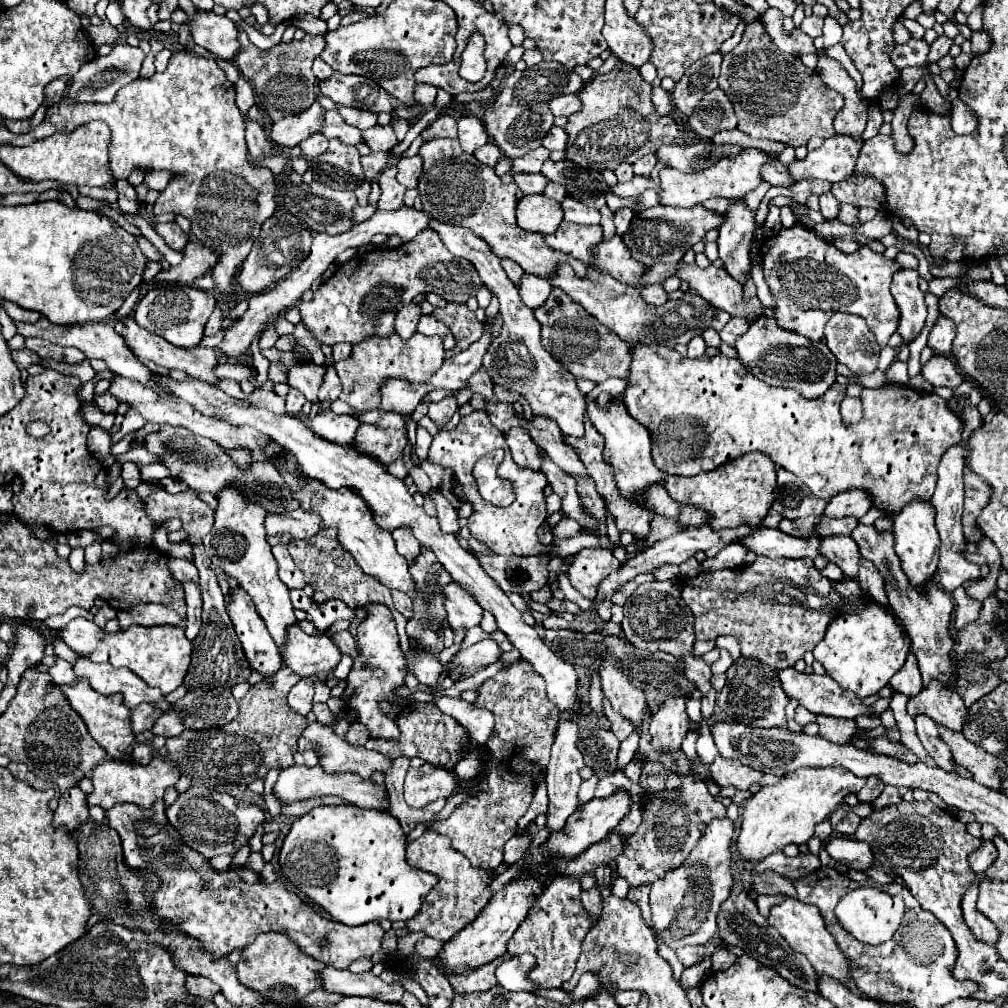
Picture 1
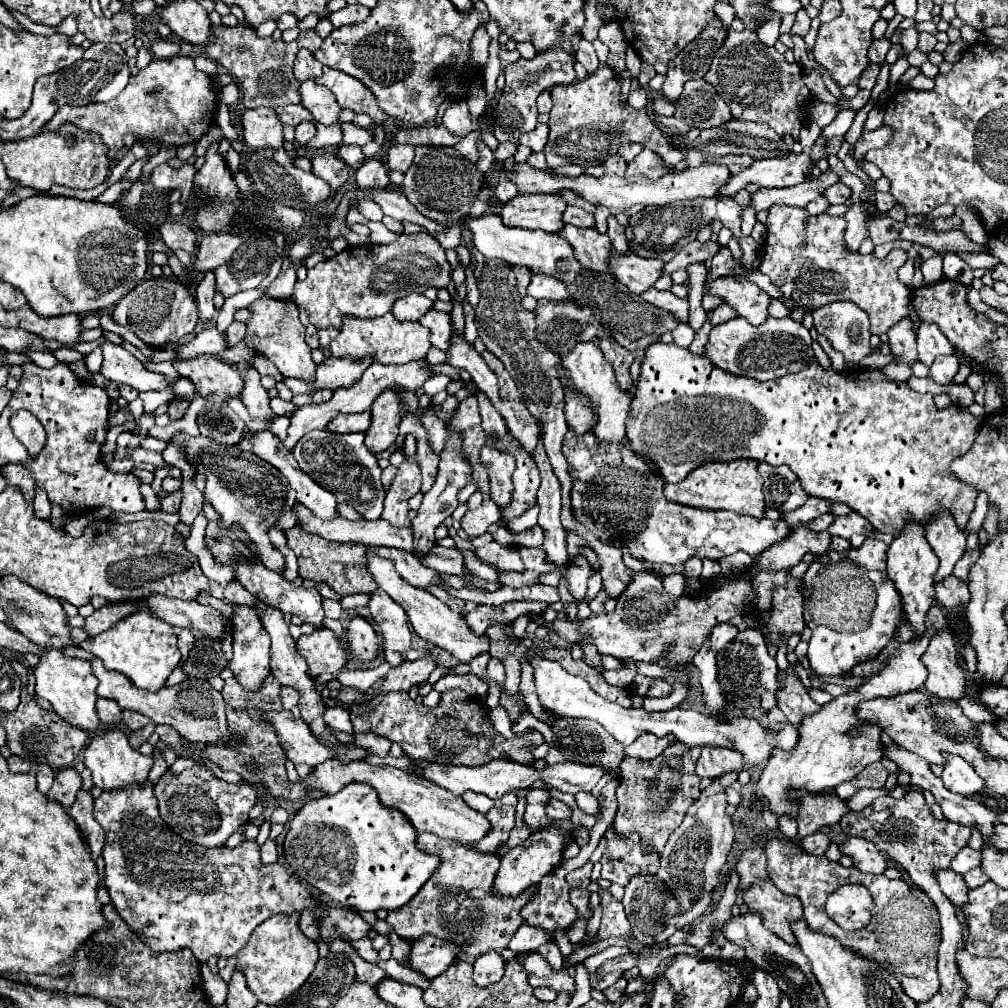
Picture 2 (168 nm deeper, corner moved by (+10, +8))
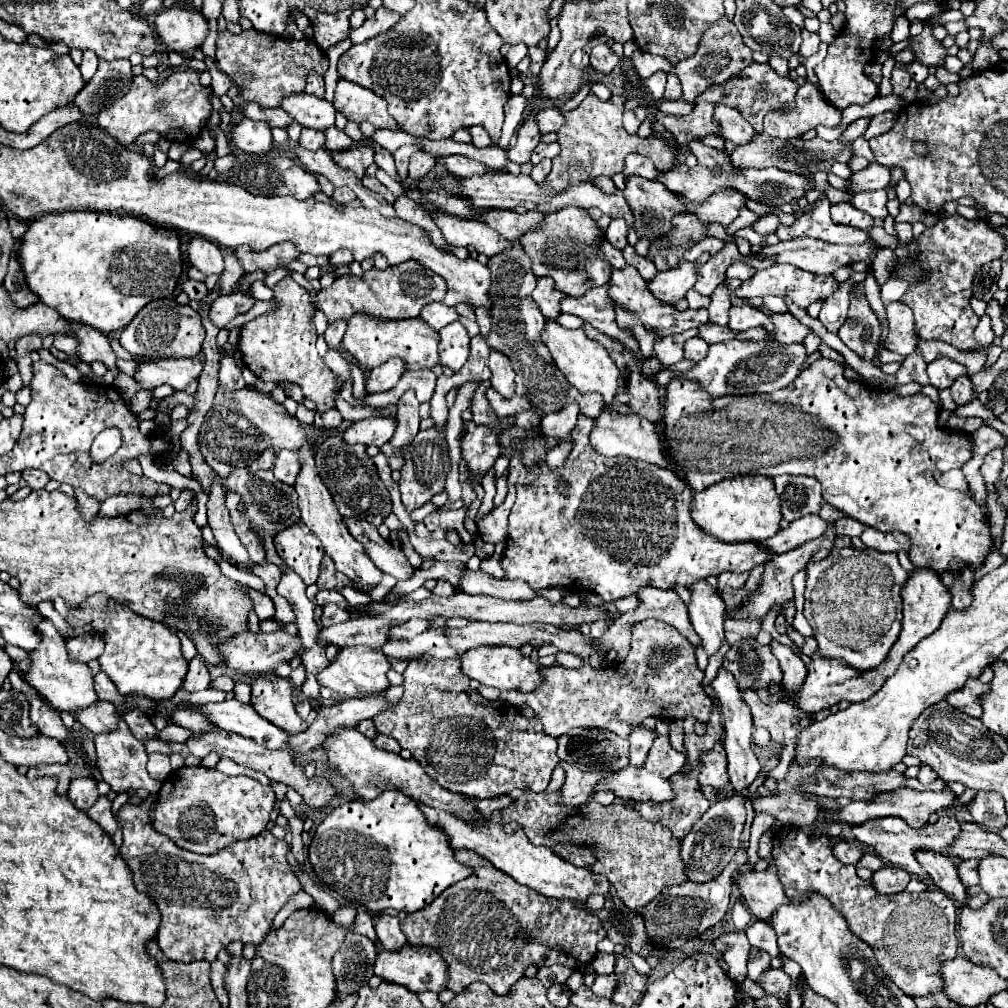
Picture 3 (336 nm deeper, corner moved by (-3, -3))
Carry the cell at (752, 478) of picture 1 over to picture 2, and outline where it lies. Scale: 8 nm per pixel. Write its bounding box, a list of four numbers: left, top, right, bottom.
[664,461,764,519]

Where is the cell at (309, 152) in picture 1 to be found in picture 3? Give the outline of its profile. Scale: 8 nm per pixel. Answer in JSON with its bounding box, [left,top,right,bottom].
[299,128,325,150]

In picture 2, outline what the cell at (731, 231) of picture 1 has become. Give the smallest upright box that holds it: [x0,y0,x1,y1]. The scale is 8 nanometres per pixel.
[704,247,746,293]

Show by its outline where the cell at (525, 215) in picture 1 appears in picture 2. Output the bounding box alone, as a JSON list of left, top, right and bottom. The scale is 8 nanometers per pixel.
[502,195,566,233]

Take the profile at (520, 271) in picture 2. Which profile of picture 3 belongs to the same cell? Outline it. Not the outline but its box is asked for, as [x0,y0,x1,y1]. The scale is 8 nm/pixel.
[533,278,565,318]

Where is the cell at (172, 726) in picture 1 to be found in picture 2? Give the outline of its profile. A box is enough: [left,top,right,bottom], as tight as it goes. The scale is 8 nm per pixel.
[122,709,150,731]

